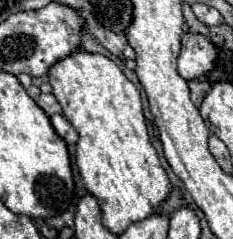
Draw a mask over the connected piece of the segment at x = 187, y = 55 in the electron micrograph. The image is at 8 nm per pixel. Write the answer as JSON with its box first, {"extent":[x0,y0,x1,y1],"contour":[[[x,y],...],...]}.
{"extent":[179,33,217,79],"contour":[[[185,33],[181,39],[181,55],[179,55],[179,75],[189,79],[197,79],[207,75],[215,67],[217,47],[209,37],[201,33]]]}

